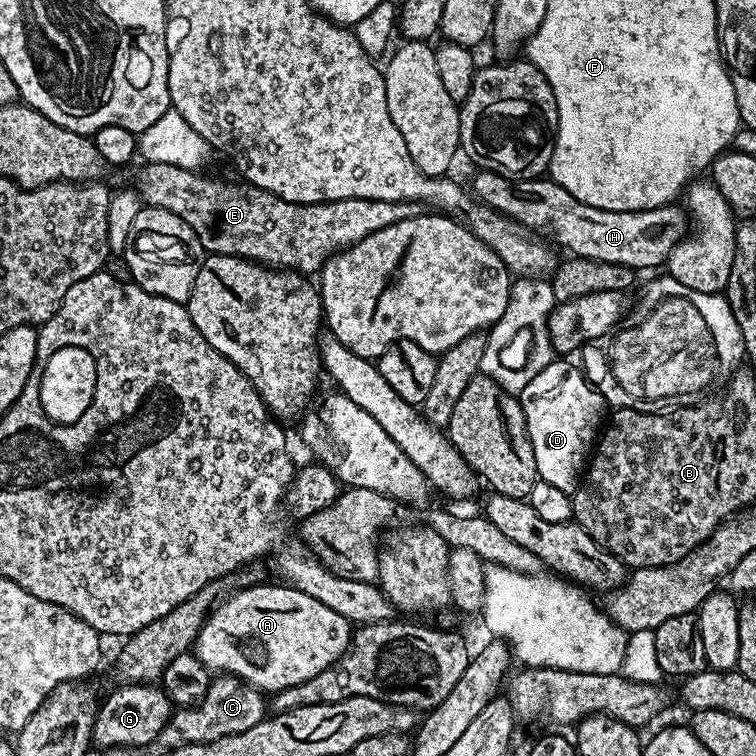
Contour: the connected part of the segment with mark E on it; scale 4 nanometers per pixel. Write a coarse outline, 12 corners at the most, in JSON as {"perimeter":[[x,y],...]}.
{"perimeter":[[156,163],[138,185],[201,249],[316,274],[392,202],[295,204]]}

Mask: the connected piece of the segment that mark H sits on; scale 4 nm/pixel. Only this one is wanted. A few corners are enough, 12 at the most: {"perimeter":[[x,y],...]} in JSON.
{"perimeter":[[475,174],[470,192],[568,254],[661,267],[675,203],[598,210],[551,178]]}

